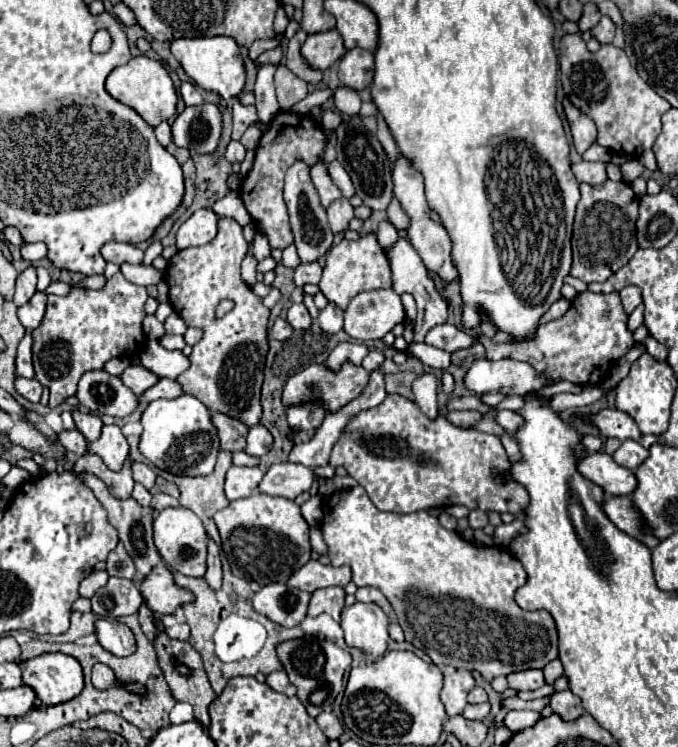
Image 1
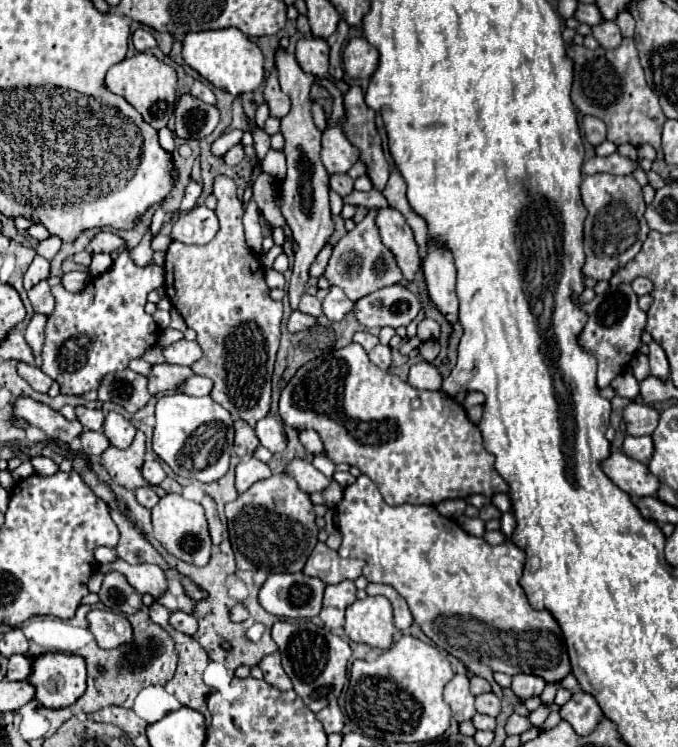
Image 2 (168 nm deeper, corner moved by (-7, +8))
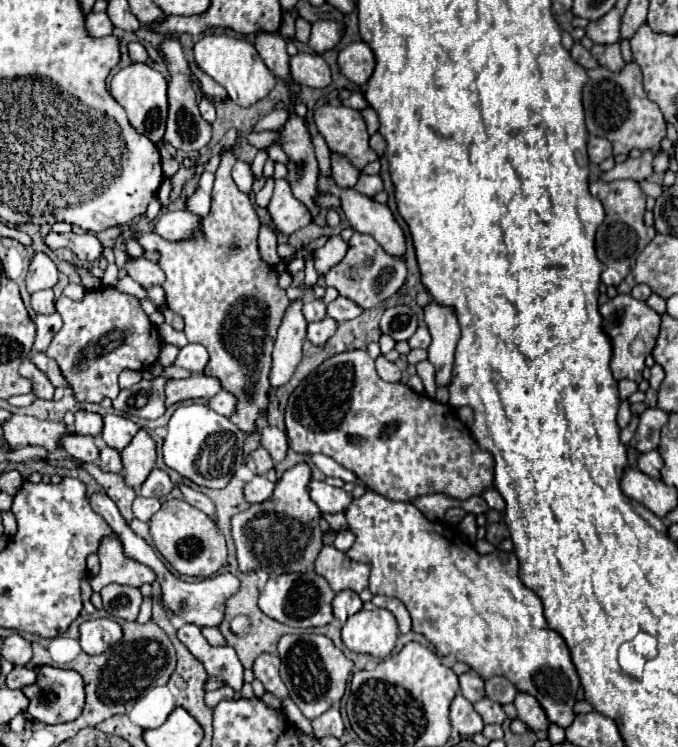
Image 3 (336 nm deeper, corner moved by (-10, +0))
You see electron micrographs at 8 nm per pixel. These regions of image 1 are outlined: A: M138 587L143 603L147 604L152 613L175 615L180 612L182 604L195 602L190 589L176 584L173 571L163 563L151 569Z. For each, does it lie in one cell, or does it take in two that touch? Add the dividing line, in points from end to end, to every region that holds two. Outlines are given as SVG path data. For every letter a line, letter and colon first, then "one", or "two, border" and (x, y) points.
A: one

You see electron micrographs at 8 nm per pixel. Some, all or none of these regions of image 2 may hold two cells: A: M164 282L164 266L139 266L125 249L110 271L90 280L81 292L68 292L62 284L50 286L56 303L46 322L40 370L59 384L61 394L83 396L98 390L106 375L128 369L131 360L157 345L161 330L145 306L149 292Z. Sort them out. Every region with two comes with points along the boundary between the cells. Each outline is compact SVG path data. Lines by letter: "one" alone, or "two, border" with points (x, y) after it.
A: one

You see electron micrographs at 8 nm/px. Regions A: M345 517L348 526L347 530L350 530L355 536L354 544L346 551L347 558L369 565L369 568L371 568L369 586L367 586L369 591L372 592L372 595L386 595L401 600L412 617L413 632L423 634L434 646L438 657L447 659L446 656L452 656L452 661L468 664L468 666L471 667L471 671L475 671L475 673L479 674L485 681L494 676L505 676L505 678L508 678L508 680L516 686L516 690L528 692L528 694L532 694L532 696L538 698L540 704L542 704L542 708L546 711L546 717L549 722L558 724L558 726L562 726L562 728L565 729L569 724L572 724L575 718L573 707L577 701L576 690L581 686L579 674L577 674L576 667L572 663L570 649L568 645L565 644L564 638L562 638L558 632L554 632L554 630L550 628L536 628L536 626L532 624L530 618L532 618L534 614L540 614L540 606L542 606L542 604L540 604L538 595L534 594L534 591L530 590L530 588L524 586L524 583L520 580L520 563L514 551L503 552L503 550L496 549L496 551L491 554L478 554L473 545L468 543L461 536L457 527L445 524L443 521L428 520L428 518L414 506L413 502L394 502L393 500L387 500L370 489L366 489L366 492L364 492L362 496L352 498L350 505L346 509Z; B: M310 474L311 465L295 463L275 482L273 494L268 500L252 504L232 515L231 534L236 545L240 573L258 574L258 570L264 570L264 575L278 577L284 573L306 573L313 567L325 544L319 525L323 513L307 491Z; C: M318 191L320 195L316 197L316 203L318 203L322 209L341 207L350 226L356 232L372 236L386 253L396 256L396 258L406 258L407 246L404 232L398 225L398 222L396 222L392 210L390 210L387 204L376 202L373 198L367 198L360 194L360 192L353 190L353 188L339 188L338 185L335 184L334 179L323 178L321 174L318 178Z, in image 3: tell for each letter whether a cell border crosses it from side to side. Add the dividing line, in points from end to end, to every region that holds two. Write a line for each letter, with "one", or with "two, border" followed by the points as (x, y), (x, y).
A: one
B: one
C: two, border (320, 193), (334, 194), (341, 201), (341, 206)

